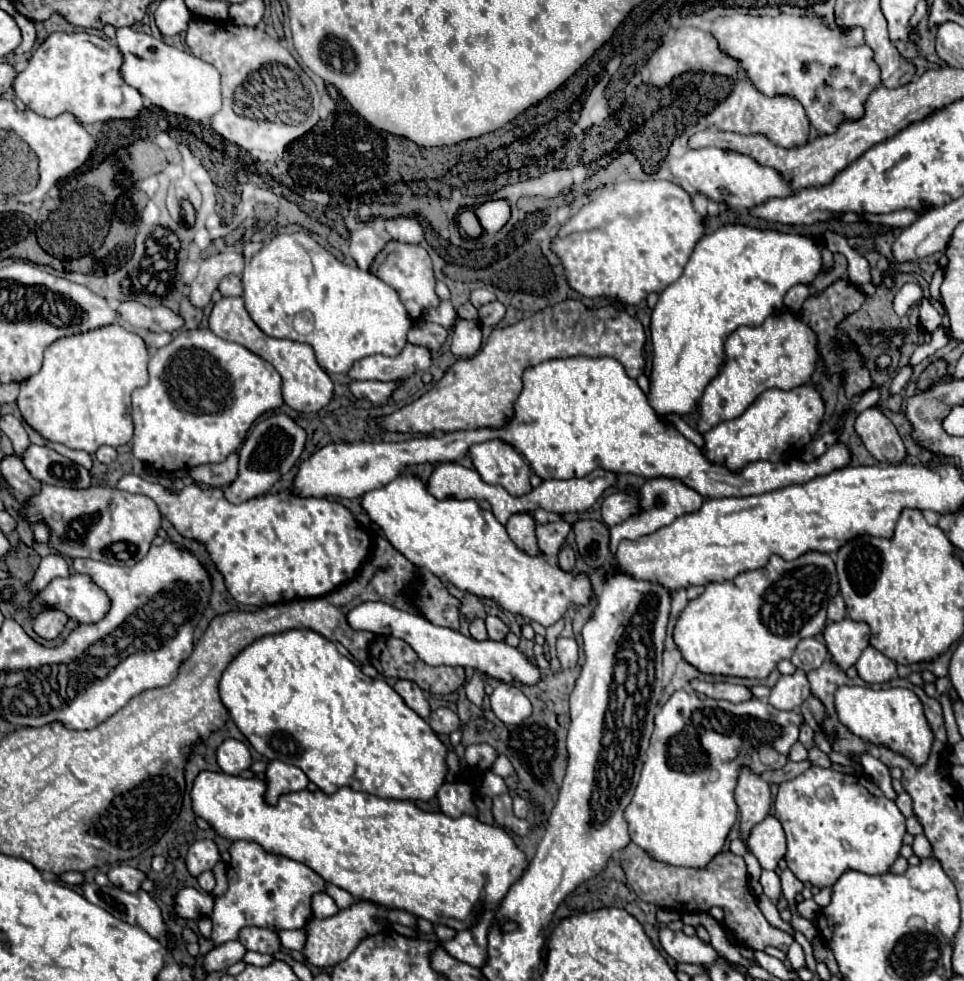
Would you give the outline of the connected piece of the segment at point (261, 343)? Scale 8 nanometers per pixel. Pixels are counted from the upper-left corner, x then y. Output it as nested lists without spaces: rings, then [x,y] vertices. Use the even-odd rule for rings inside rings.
[[[223,296],[219,302],[213,304],[211,314],[209,314],[209,330],[223,340],[245,346],[247,350],[255,352],[257,356],[261,356],[269,364],[273,364],[275,370],[281,374],[283,400],[293,410],[317,412],[325,404],[329,404],[329,400],[333,398],[333,382],[327,376],[327,372],[321,370],[321,366],[317,364],[313,348],[309,344],[301,344],[301,342],[293,342],[293,340],[277,340],[277,338],[271,338],[265,332],[261,332],[257,328],[257,324],[251,320],[251,316],[247,314],[241,296]]]

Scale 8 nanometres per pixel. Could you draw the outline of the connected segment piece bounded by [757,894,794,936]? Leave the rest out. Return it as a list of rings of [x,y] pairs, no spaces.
[[[762,894],[758,897],[757,904],[765,916],[766,920],[774,927],[787,932],[793,936],[794,929],[789,922],[785,922],[781,919],[779,910],[776,905],[773,904],[770,899]]]

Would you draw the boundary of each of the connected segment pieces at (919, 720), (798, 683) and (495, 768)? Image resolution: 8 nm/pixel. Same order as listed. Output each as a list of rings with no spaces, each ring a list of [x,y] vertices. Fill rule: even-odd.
[[[841,686],[835,692],[835,710],[839,722],[861,740],[877,746],[887,746],[889,750],[909,758],[915,766],[923,766],[927,762],[933,746],[933,732],[923,714],[923,704],[913,690],[871,690],[863,686]]]
[[[795,670],[795,674],[779,676],[777,684],[771,688],[769,704],[777,710],[797,710],[809,696],[811,690],[807,674],[803,670]]]
[[[503,754],[497,756],[495,762],[491,764],[491,772],[495,772],[501,778],[507,778],[509,774],[513,774],[513,768],[511,768],[511,762],[507,760],[507,756],[503,756]]]

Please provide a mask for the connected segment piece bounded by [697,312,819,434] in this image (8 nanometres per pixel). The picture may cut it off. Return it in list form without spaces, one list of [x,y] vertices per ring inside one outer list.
[[[793,312],[769,316],[761,326],[741,326],[725,342],[725,364],[709,382],[701,398],[701,416],[697,430],[705,434],[723,420],[741,416],[761,392],[769,388],[791,390],[809,382],[819,360],[815,332]]]

